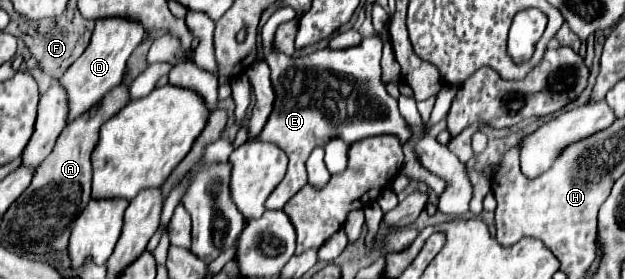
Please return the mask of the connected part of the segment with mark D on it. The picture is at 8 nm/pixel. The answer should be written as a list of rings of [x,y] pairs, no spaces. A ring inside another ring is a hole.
[[[110,17],[110,19],[98,19],[96,27],[92,31],[92,39],[86,47],[86,51],[70,65],[70,69],[60,77],[60,85],[68,93],[68,107],[70,115],[68,119],[76,119],[82,113],[86,113],[92,105],[96,105],[110,89],[122,83],[122,75],[126,69],[126,61],[132,55],[132,51],[140,45],[144,39],[144,27],[138,21],[128,21],[126,17]]]

